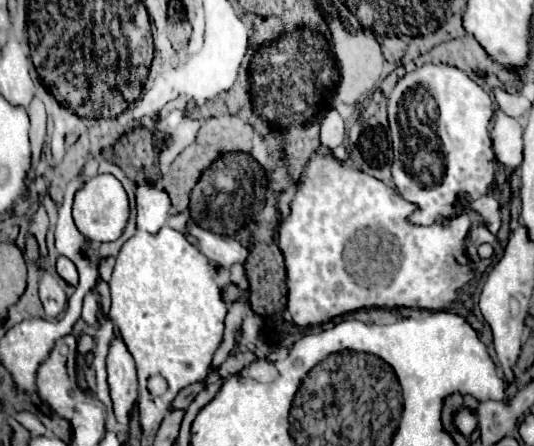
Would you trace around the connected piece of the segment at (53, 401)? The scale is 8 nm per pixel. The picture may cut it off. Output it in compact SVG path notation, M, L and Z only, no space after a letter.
M73 334L57 340L53 352L37 371L37 393L61 418L71 418L77 398L91 394L77 384L77 338Z

